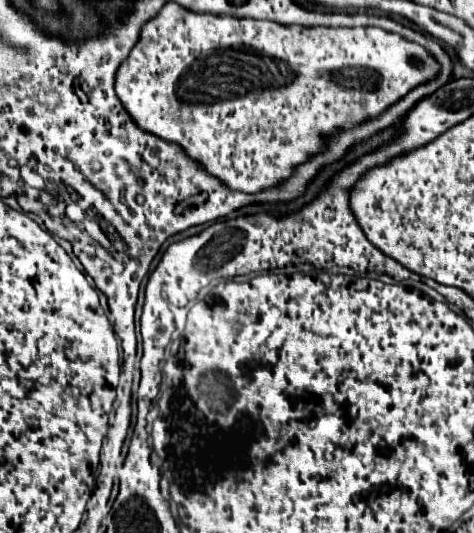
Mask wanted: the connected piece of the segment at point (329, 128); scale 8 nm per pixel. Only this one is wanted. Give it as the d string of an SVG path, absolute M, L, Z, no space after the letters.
M167 2L155 18L151 18L147 24L143 24L139 42L133 46L127 60L121 62L117 74L115 74L115 94L123 102L123 108L127 114L131 114L131 120L135 126L147 130L149 134L155 134L159 138L165 138L167 142L175 142L183 148L183 152L197 162L209 176L223 182L223 186L229 186L229 190L245 192L245 194L257 194L265 188L279 186L281 182L289 180L297 166L305 164L309 158L321 154L325 150L325 138L335 136L341 130L349 130L359 126L361 122L379 118L389 106L405 98L413 88L427 84L435 80L441 72L439 62L419 44L403 38L401 34L385 32L383 28L375 26L357 26L357 28L327 28L327 26L283 26L269 20L253 20L253 18L233 18L233 16L215 16L215 14L197 14L191 10L185 10L177 2Z

